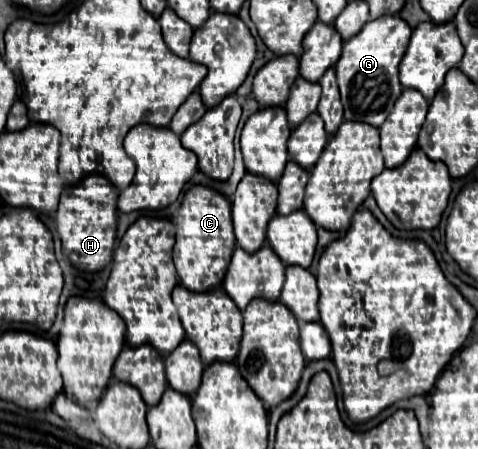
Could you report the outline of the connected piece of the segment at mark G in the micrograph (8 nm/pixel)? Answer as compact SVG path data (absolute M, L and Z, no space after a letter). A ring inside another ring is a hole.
M382 16L378 20L370 20L360 30L360 34L344 42L342 56L336 62L336 78L344 104L344 120L366 122L378 128L388 118L396 98L402 94L398 64L408 48L410 34L410 26L400 16Z

